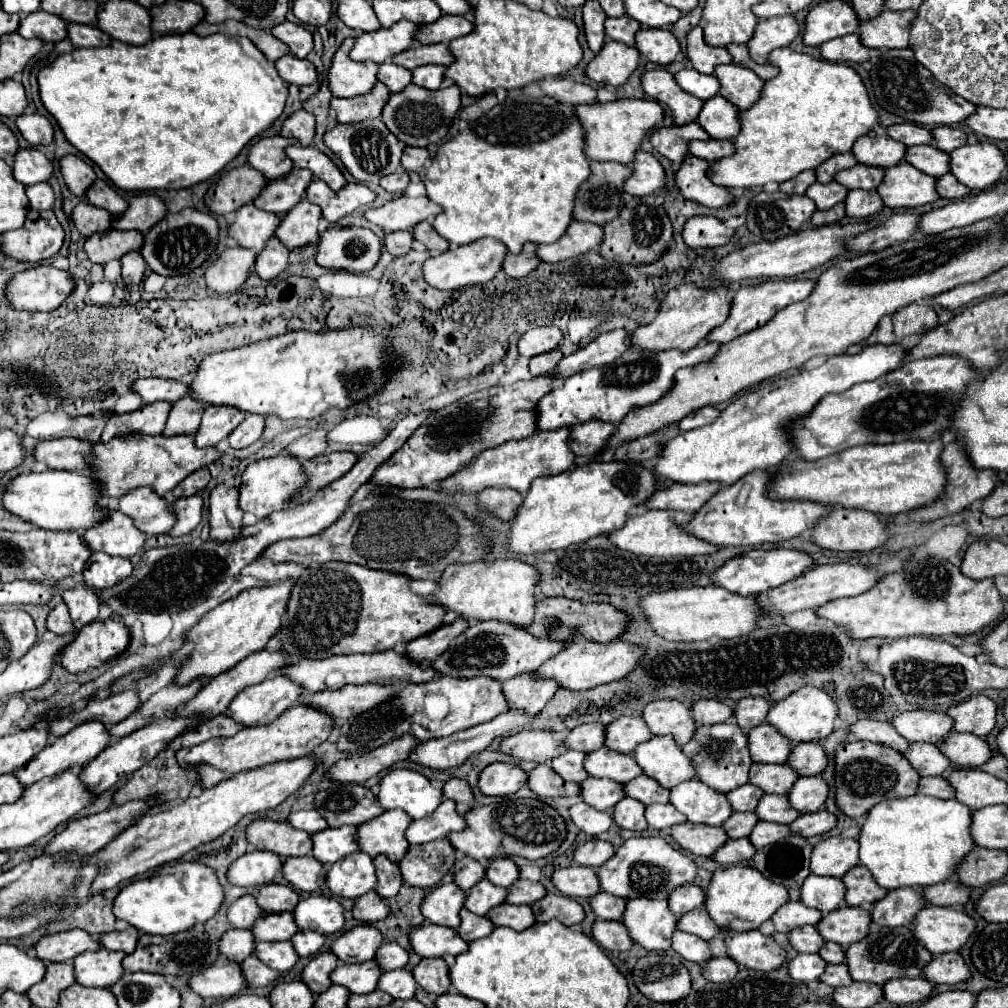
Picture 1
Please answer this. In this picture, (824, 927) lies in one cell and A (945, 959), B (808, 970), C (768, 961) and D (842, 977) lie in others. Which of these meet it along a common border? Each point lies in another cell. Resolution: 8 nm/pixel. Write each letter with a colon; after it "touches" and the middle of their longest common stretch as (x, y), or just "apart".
A: apart
B: apart
C: apart
D: apart

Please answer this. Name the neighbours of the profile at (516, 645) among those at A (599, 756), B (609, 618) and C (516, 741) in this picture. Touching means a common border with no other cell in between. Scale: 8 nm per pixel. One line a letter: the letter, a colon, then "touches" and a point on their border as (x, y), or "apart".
A: apart
B: touches (545, 635)
C: apart

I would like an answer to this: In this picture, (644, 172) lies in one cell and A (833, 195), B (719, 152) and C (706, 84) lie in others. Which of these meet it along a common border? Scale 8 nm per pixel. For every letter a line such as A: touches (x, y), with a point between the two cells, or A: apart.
A: apart
B: apart
C: apart

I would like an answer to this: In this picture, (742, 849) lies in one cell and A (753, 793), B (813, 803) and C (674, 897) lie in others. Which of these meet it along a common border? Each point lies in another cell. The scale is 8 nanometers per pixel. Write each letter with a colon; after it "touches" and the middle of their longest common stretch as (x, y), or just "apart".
A: apart
B: apart
C: apart

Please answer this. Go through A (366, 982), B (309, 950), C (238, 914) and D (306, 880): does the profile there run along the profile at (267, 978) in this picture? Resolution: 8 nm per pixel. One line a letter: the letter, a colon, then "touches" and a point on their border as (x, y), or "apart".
A: apart
B: apart
C: apart
D: apart

